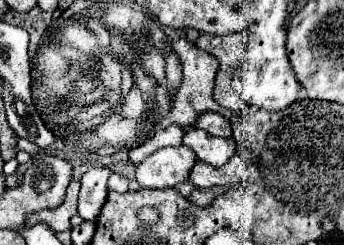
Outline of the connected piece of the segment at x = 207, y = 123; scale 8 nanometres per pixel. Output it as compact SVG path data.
M204 112L198 120L196 126L214 134L214 136L232 136L232 126L230 120L226 120L224 116L216 114L216 112Z

